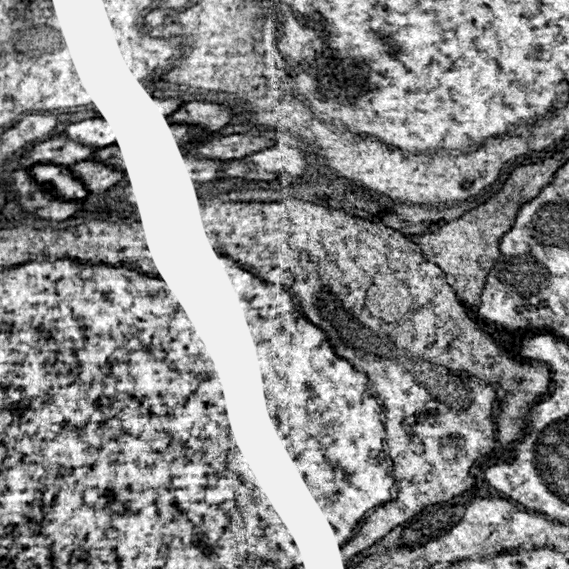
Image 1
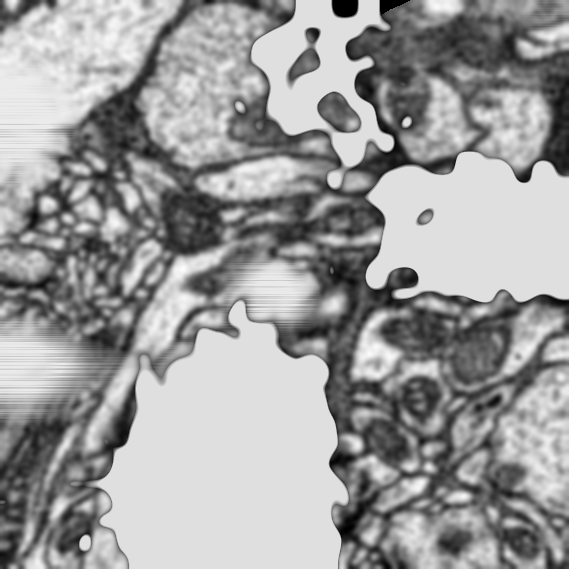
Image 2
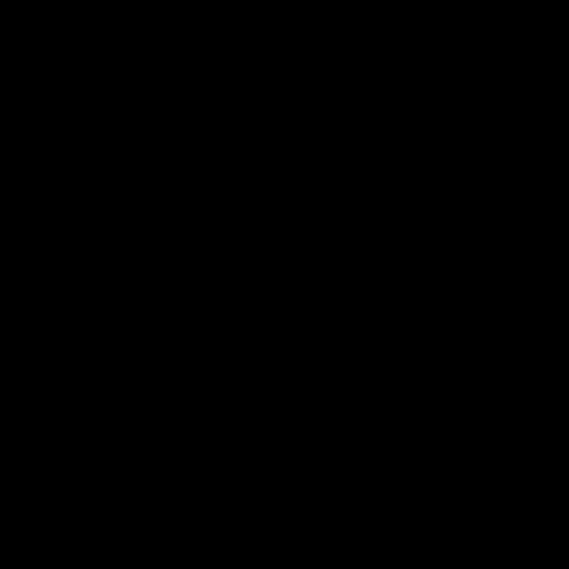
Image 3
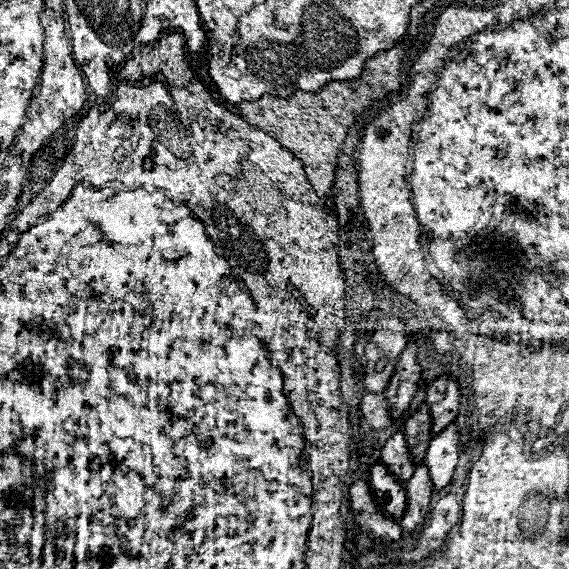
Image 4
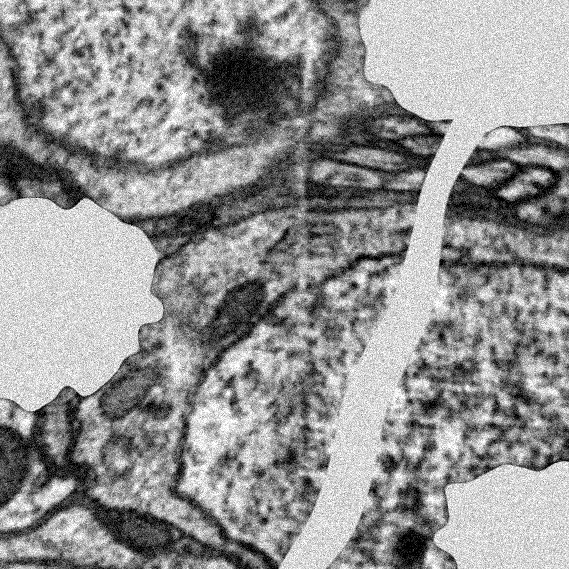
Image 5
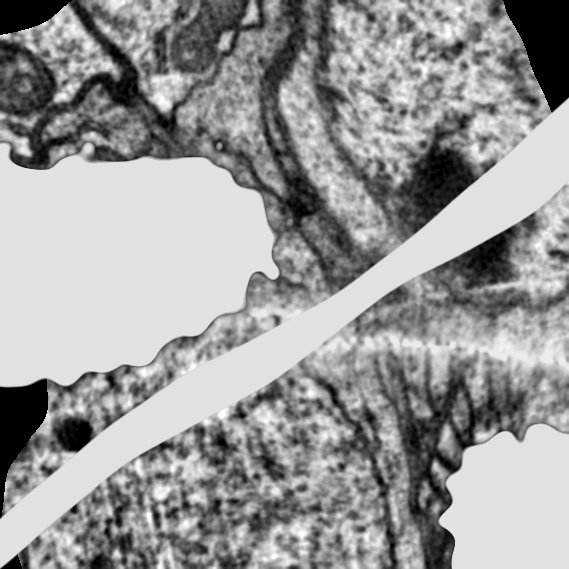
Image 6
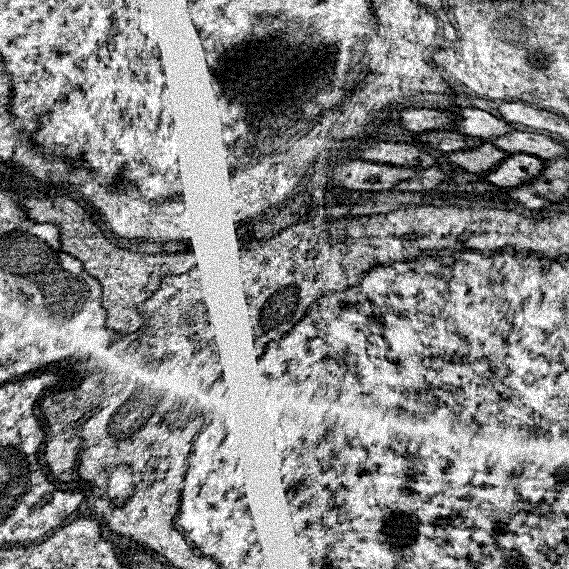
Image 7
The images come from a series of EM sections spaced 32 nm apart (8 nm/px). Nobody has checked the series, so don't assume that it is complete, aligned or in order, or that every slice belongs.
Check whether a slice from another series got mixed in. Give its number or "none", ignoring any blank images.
2

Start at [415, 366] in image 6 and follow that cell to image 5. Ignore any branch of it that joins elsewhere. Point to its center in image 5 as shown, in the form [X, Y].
[328, 172]

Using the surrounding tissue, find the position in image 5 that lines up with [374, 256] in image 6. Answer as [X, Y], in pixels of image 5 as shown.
[276, 167]

